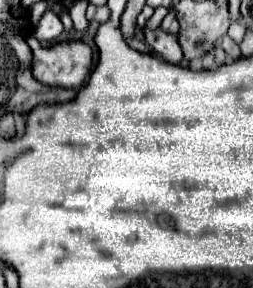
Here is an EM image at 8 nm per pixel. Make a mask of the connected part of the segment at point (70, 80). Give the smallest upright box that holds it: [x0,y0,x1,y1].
[26,35,92,89]

